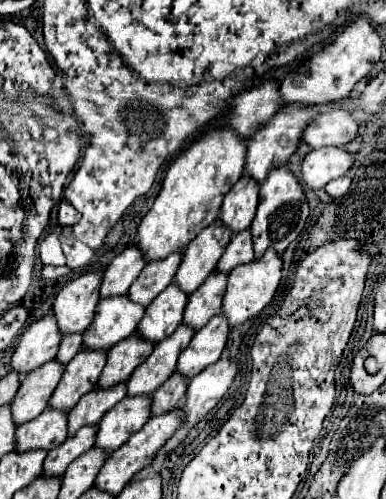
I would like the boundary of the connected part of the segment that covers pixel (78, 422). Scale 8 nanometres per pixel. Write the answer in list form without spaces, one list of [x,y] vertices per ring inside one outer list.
[[[125,383],[111,389],[95,389],[87,393],[71,411],[67,419],[67,437],[73,437],[85,425],[97,425],[99,419],[125,397]]]

